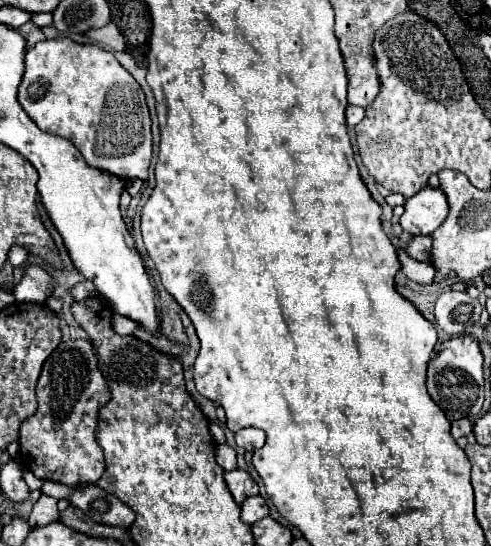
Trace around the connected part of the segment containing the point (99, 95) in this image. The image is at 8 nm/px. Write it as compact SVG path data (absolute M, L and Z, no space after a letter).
M70 38L38 42L26 52L26 72L18 88L18 102L44 132L70 140L82 152L88 166L106 170L124 180L146 180L152 158L152 134L146 96L140 84L128 70L120 66L110 50L104 50L96 44L78 44Z

